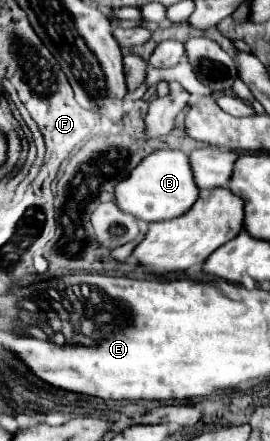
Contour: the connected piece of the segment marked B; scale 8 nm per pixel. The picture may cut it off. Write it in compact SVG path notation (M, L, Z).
M160 149L140 161L132 173L116 185L116 205L120 211L130 213L142 221L166 221L182 215L198 199L188 157L182 151Z

